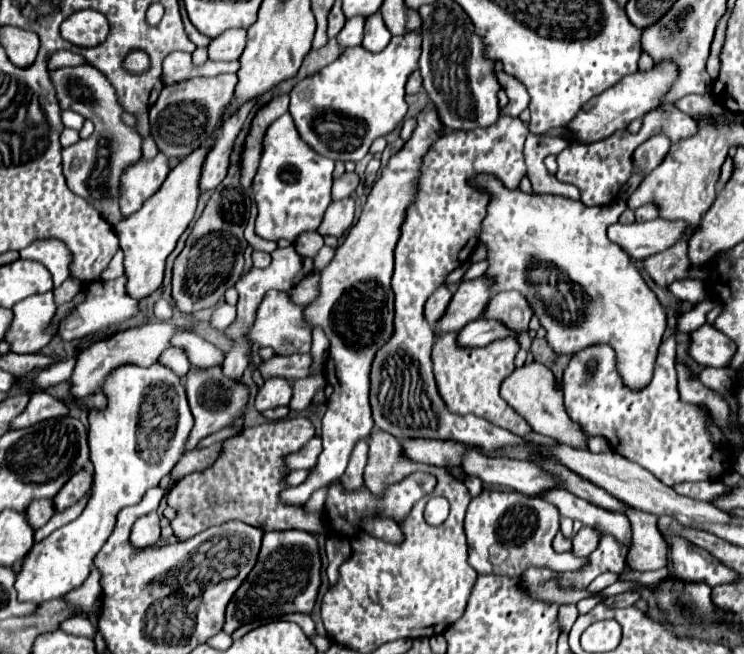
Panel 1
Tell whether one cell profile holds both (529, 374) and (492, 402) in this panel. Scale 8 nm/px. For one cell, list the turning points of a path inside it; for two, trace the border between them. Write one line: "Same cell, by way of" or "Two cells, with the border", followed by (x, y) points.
Two cells, with the border (515, 368), (515, 371), (502, 381), (500, 395), (518, 415), (521, 415), (532, 426), (533, 431)

